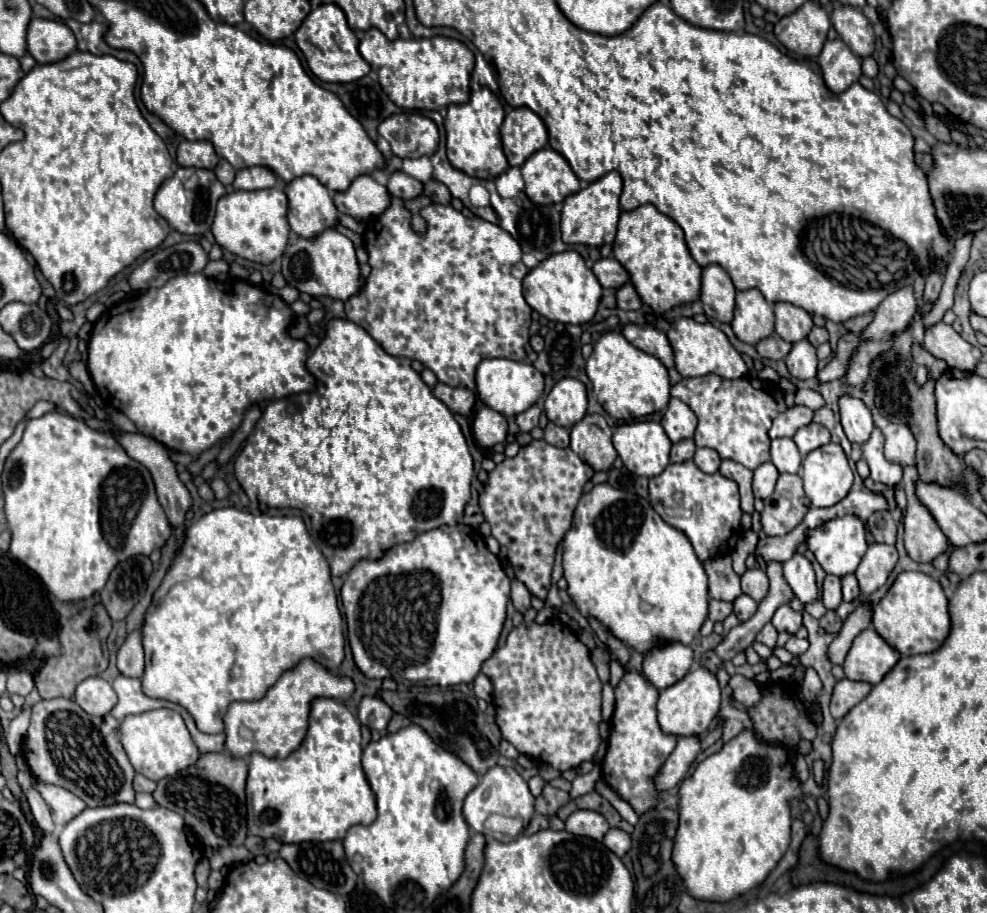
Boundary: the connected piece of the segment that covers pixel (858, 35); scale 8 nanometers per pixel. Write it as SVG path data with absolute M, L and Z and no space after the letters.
M836 6L832 12L832 24L840 34L842 42L860 58L872 56L874 52L874 30L870 20L862 14L862 10L854 6Z

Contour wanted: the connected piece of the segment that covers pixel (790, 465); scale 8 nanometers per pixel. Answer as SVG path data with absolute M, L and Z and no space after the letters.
M776 438L770 446L770 460L780 474L796 474L802 464L802 456L792 438Z

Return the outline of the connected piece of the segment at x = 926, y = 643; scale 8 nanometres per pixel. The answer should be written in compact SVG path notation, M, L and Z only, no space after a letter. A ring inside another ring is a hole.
M902 572L872 610L874 630L902 656L936 652L950 634L948 598L942 586L922 572Z

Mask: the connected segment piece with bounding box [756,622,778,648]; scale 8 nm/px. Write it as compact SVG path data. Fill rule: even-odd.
M768 622L768 624L760 630L760 634L756 636L756 640L762 642L762 644L766 644L768 648L774 648L774 644L776 644L776 636L778 636L778 632L776 632L774 626Z

